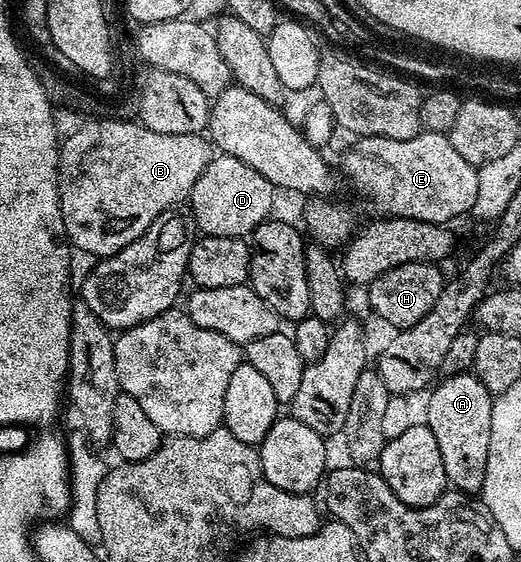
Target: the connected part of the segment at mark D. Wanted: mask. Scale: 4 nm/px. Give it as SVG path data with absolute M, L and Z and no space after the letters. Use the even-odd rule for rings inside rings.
M217 153L210 160L210 164L206 164L202 176L198 176L198 180L194 184L190 195L190 203L192 202L190 217L195 229L201 235L247 239L252 230L258 228L258 224L265 222L271 215L268 213L272 210L272 194L274 195L274 187L268 183L266 176L254 172L254 168L250 168L250 164L242 164L242 160L229 154Z

